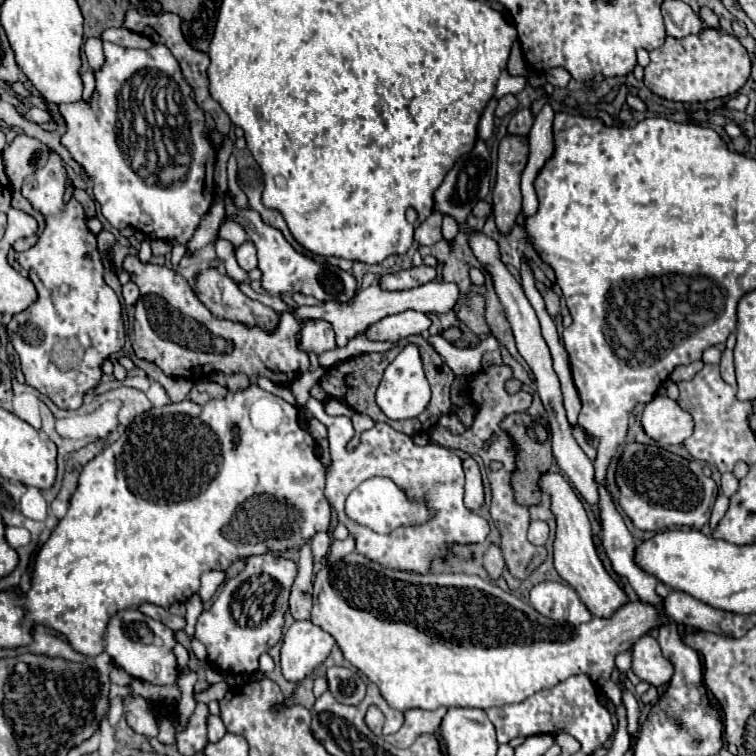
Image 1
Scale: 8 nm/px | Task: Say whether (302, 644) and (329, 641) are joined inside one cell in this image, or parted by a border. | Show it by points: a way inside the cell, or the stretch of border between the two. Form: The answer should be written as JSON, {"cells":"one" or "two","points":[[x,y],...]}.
{"cells":"one","points":[[308,636]]}

